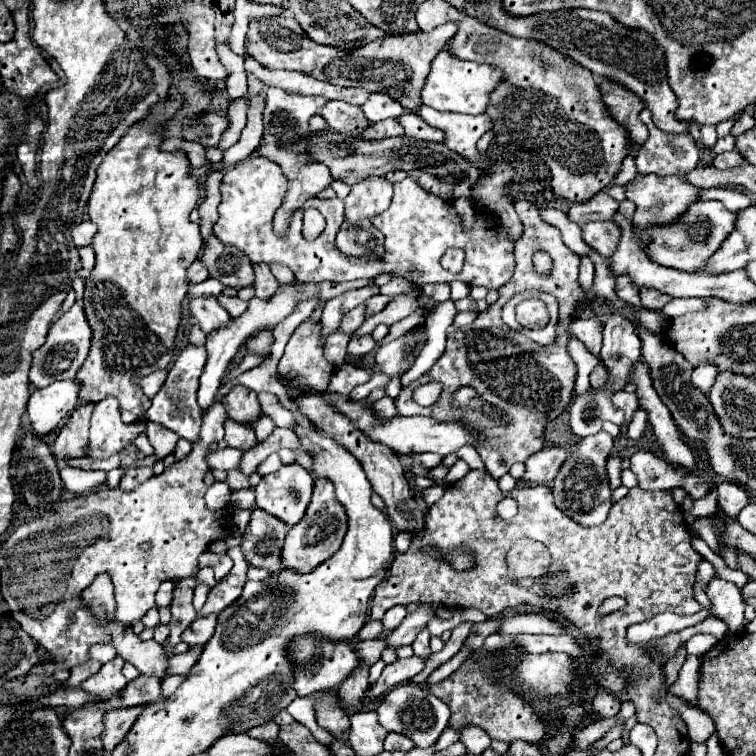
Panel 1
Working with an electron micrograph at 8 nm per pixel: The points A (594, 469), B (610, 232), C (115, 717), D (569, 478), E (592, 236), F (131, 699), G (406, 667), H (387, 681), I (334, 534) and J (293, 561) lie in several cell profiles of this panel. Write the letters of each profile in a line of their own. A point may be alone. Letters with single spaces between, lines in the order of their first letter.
A D
B E
C
F
G H
I J

